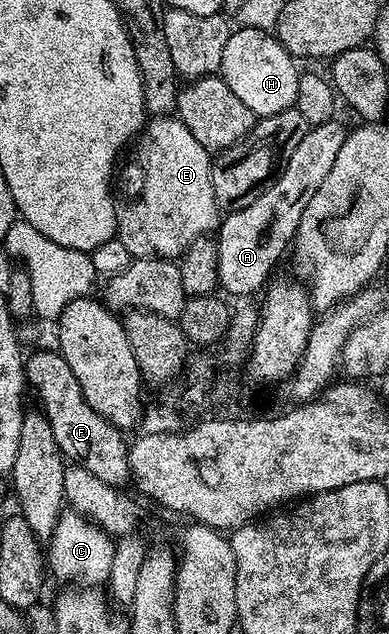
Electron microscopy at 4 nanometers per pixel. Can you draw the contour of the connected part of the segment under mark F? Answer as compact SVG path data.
M55 350L35 352L32 356L30 353L25 360L25 380L30 387L31 384L35 387L35 392L39 395L38 407L49 418L53 438L57 438L57 446L64 457L71 462L81 462L83 468L89 470L89 474L101 478L101 482L113 488L122 489L123 483L131 480L128 441L126 439L123 441L124 433L120 429L114 428L109 421L101 418L101 414L97 414L97 410L93 410L93 406L85 402L85 394L81 394L81 382L77 382L73 370L69 370L69 362L65 362L65 358Z

